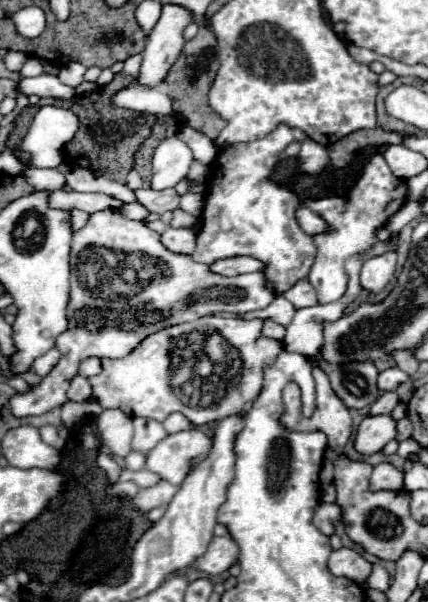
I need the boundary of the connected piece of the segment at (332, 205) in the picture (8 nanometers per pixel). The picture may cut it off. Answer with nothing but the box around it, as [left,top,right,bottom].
[303,152,407,304]

